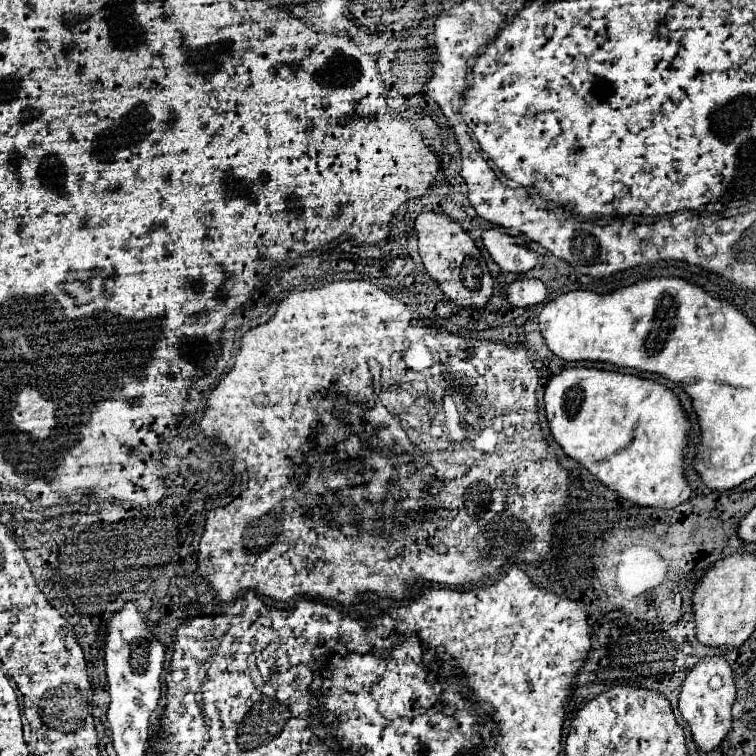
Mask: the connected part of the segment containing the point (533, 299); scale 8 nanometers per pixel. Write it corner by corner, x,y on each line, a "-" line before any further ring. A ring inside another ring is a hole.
521,276
517,280
513,280
507,288
507,302
511,306
521,306
521,308
527,308
527,306
535,306
535,304
541,304
543,300
547,298
547,288
541,280
537,278
527,278
527,276

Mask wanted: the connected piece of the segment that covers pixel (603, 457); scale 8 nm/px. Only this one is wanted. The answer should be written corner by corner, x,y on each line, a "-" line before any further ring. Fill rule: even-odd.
567,368
551,378
545,388
543,406
551,436
563,452
583,464
599,482
621,498
635,506
653,508
675,508
689,500
691,488
683,476
683,454
691,424
679,404
679,398
663,384
597,368

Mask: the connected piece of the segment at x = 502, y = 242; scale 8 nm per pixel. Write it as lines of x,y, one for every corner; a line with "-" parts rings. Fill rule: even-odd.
503,230
483,232
483,246
491,260
505,272
525,274
537,262
537,252
531,250
521,236
509,236

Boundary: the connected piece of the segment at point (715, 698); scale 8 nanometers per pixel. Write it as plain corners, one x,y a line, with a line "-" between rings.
721,656
703,658
687,674
679,696
681,716
689,724
693,742
701,754
709,754
721,748
723,740
733,730
733,704
735,704
735,682
733,682
731,666

